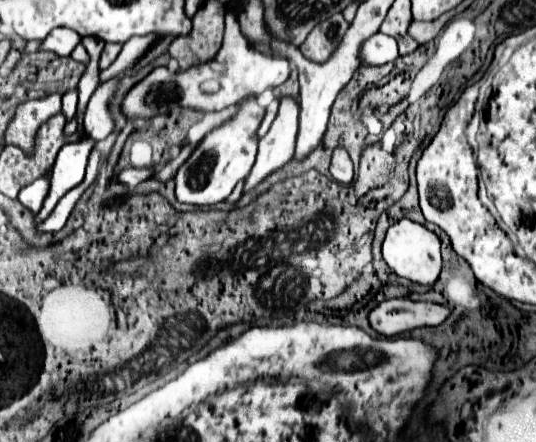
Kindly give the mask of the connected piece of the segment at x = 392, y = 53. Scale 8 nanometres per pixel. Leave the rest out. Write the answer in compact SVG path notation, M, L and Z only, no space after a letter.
M375 32L371 38L367 38L359 46L359 62L363 66L383 66L383 64L395 60L397 56L399 56L399 52L397 52L395 38L383 34L383 32Z

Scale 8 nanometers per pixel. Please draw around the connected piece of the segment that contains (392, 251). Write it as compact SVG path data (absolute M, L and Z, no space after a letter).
M401 218L387 230L387 236L383 240L383 258L397 276L431 286L441 272L441 242L423 224L413 222L409 218Z

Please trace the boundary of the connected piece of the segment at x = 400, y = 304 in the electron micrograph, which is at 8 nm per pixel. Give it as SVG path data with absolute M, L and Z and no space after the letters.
M409 298L383 300L369 312L369 324L383 336L395 336L419 326L439 326L449 310L433 302L413 302Z

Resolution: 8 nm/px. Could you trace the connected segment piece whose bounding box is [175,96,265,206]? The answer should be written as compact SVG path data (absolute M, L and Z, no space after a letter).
M247 96L239 102L237 112L213 128L191 152L191 156L179 166L175 176L175 194L179 202L195 206L213 206L223 202L235 188L235 184L249 176L257 156L257 128L265 116L265 108L259 106L255 96Z

